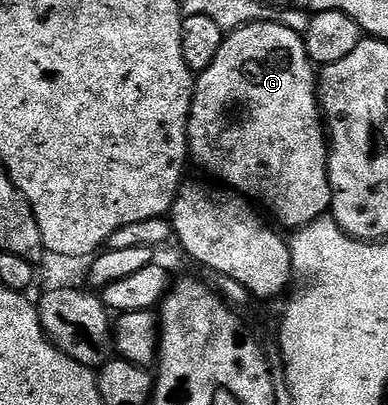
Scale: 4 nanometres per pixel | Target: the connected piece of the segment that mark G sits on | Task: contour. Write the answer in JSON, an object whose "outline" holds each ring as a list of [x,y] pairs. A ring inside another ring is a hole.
{"outline":[[[250,21],[238,31],[226,34],[219,53],[215,53],[215,61],[207,65],[205,71],[196,76],[193,88],[193,104],[189,114],[189,153],[192,162],[197,162],[209,175],[218,179],[218,184],[232,189],[236,194],[252,201],[254,204],[266,207],[279,222],[282,228],[298,229],[306,227],[316,219],[328,216],[333,205],[333,186],[329,180],[329,145],[327,142],[327,128],[323,122],[321,104],[317,98],[317,75],[315,64],[310,59],[305,40],[300,34],[287,29],[280,21]]]}

